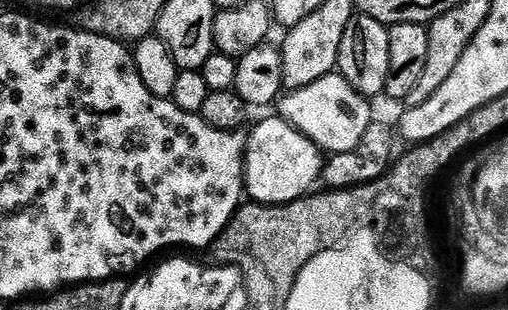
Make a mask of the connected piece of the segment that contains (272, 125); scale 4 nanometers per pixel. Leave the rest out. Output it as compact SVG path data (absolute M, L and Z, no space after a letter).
M278 115L253 125L250 126L251 134L246 134L243 151L246 196L261 205L284 205L306 197L316 188L321 177L321 150Z

